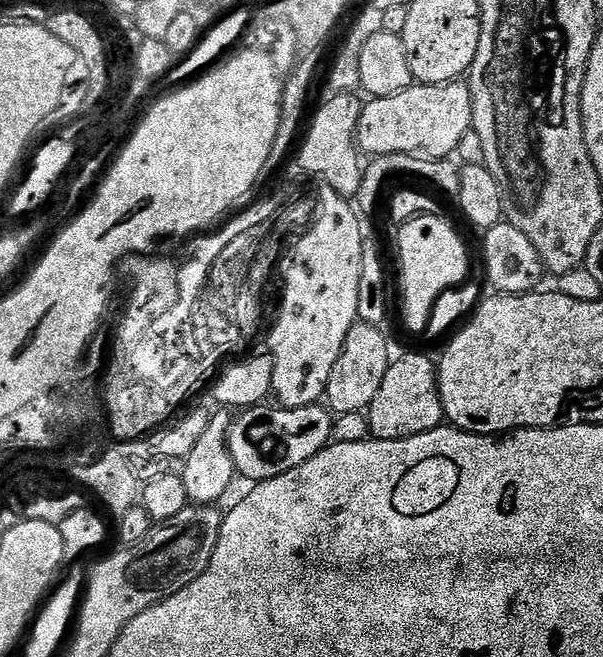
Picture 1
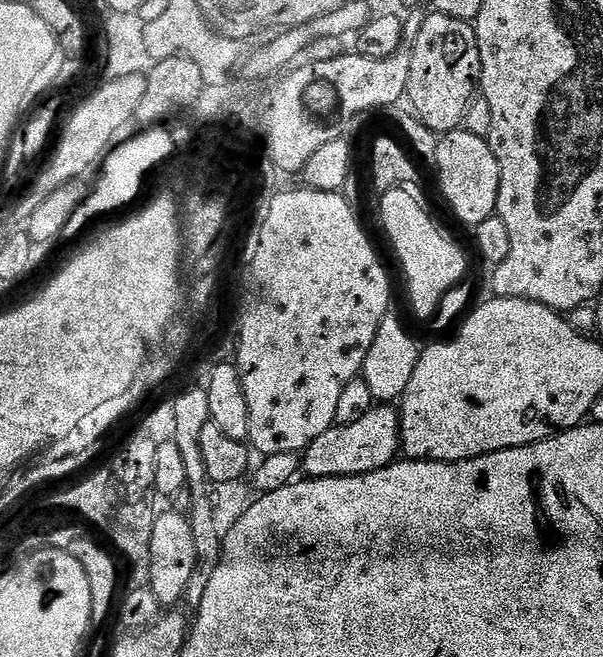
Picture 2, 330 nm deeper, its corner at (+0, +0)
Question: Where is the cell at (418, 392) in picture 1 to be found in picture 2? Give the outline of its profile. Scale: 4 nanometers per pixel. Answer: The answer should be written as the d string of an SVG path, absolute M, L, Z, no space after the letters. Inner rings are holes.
M373 406L370 414L358 418L358 422L336 424L326 434L318 437L302 453L302 468L309 477L361 476L374 470L382 470L393 463L401 451L400 413L392 406Z

